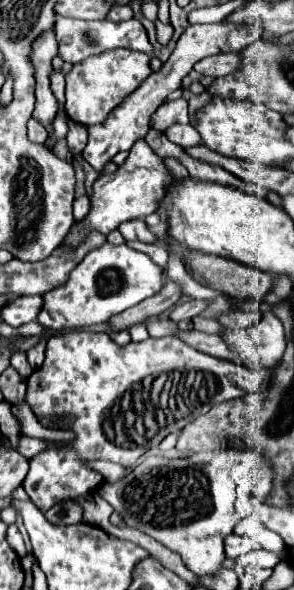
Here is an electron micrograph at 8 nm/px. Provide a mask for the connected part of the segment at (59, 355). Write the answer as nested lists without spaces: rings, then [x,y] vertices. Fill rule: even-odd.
[[[61,332],[57,336],[51,336],[45,346],[45,362],[41,368],[37,368],[29,378],[27,378],[27,402],[33,408],[33,412],[73,412],[73,432],[75,432],[75,442],[71,442],[67,448],[51,448],[35,458],[29,460],[29,471],[27,478],[23,481],[23,488],[29,494],[29,498],[35,502],[37,508],[47,512],[53,504],[59,500],[71,500],[85,496],[93,492],[101,482],[101,474],[93,472],[85,466],[85,460],[111,460],[117,462],[125,468],[133,468],[137,464],[139,456],[145,454],[149,448],[157,446],[167,434],[181,430],[185,424],[195,420],[197,416],[205,414],[213,404],[231,400],[231,398],[241,398],[247,392],[257,392],[261,384],[269,380],[269,372],[263,370],[253,370],[243,364],[229,364],[227,360],[213,360],[213,356],[205,356],[203,352],[197,352],[195,348],[187,346],[183,340],[177,336],[167,336],[167,338],[147,338],[143,342],[129,342],[127,346],[117,346],[109,334],[105,332]],[[163,372],[173,372],[177,380],[185,380],[191,374],[191,380],[195,384],[191,386],[191,396],[185,402],[185,408],[189,410],[183,418],[175,418],[173,424],[161,426],[155,424],[157,418],[151,414],[147,402],[143,400],[143,392],[153,378],[157,378]]]

